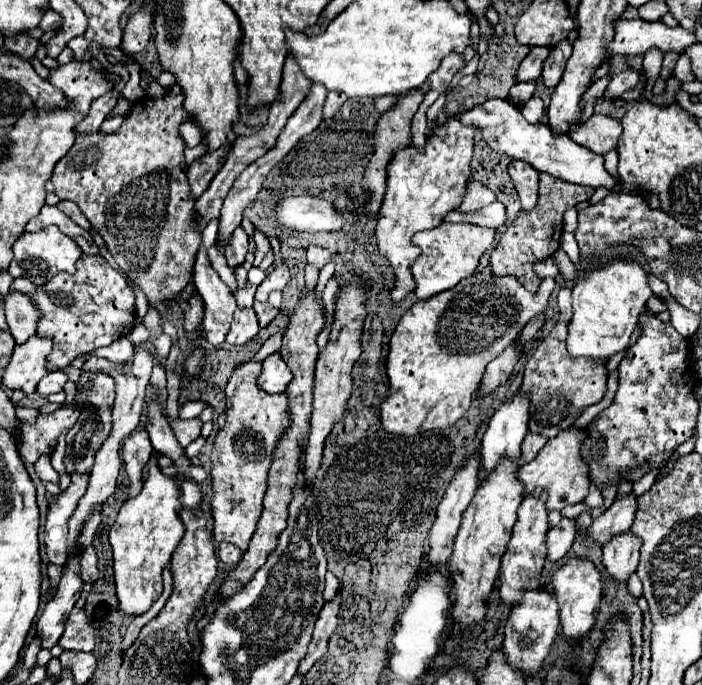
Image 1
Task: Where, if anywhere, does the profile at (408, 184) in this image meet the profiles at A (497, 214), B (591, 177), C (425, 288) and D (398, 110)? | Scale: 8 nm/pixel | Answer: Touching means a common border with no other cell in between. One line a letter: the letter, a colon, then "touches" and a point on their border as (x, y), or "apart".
A: touches (447, 213)
B: touches (464, 124)
C: touches (419, 253)
D: touches (385, 176)

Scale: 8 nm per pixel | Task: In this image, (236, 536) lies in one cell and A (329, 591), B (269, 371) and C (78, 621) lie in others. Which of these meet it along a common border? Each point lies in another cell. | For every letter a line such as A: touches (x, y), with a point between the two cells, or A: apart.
A: apart
B: touches (260, 387)
C: apart

